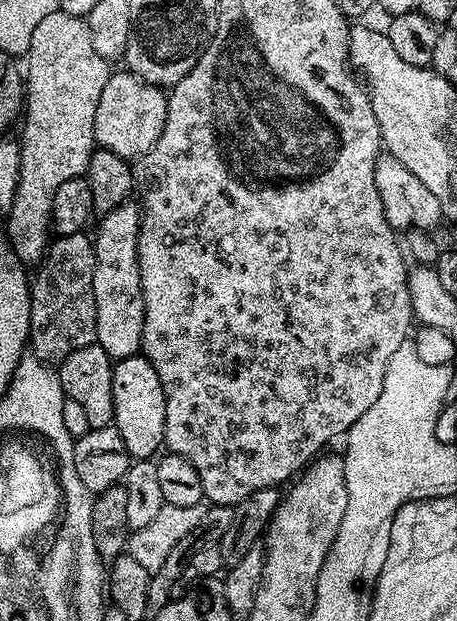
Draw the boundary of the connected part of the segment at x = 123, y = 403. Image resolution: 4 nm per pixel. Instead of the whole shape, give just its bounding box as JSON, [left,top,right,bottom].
[112,356,166,460]

